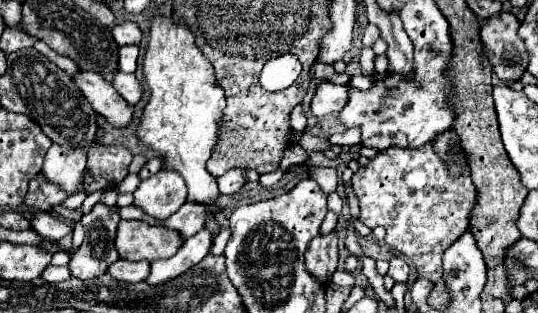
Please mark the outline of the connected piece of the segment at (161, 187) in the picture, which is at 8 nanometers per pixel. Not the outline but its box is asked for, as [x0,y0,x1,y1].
[135,168,187,220]

